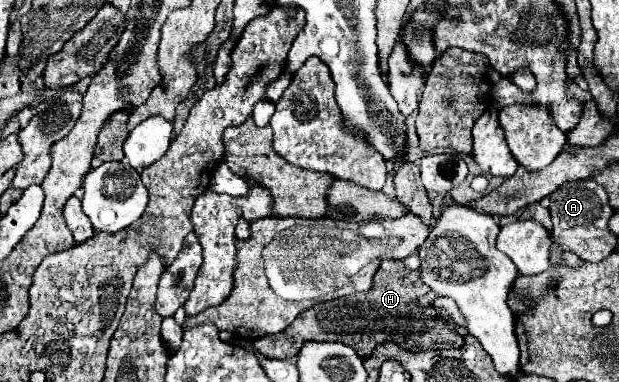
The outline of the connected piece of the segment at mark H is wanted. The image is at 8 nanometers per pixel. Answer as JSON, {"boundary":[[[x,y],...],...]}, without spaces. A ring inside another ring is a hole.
{"boundary":[[[382,260],[378,272],[374,274],[374,284],[370,292],[360,292],[354,296],[344,296],[316,304],[314,308],[302,312],[290,328],[274,336],[262,336],[252,342],[252,346],[268,358],[292,358],[306,340],[332,340],[350,344],[360,358],[368,358],[374,346],[382,342],[398,342],[412,352],[426,348],[458,348],[462,346],[462,336],[454,332],[454,324],[446,322],[436,310],[422,310],[416,306],[420,296],[428,294],[428,288],[422,284],[416,270],[406,270],[398,260]],[[392,320],[396,328],[382,328],[380,324]]]}

